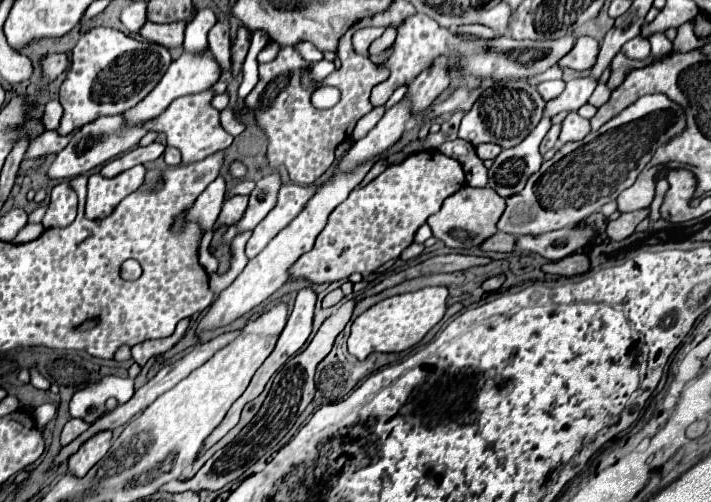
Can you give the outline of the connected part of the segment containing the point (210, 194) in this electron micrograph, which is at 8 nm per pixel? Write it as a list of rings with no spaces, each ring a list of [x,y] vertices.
[[[218,176],[196,200],[196,206],[192,206],[192,212],[188,212],[188,220],[200,220],[204,224],[204,232],[212,230],[216,216],[220,214],[222,202],[224,202],[226,182],[222,176]]]

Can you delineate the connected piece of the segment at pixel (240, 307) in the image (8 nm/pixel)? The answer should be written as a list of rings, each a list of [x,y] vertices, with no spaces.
[[[374,156],[370,160],[366,160],[364,164],[352,168],[352,170],[344,170],[344,172],[336,172],[334,176],[330,176],[316,192],[314,196],[306,202],[304,210],[284,228],[278,232],[278,236],[274,236],[272,242],[268,242],[268,246],[252,260],[248,260],[246,268],[240,272],[240,276],[226,288],[220,292],[220,296],[214,300],[214,304],[210,306],[210,310],[206,312],[206,316],[198,322],[198,330],[196,334],[200,334],[202,330],[214,330],[218,326],[226,326],[230,322],[234,322],[236,318],[240,318],[242,314],[250,312],[254,306],[262,304],[270,294],[274,294],[290,276],[290,268],[292,264],[312,248],[316,236],[322,232],[330,212],[346,200],[346,196],[364,180],[366,172],[380,160],[382,156]]]

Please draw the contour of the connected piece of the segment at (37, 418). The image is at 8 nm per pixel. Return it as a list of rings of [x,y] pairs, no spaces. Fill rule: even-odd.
[[[42,404],[42,406],[38,406],[34,410],[34,422],[38,424],[38,428],[42,428],[54,418],[54,414],[56,414],[56,406],[54,404]]]

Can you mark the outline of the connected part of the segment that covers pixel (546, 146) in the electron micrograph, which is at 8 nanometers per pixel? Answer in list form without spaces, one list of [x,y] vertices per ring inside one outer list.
[[[558,114],[558,116],[556,116],[556,122],[554,122],[554,124],[552,124],[552,128],[550,128],[550,132],[548,132],[548,134],[546,134],[546,138],[542,140],[542,146],[540,146],[540,152],[542,152],[542,154],[544,154],[546,150],[550,150],[550,148],[554,148],[554,146],[556,146],[562,120],[564,120],[564,118]]]

